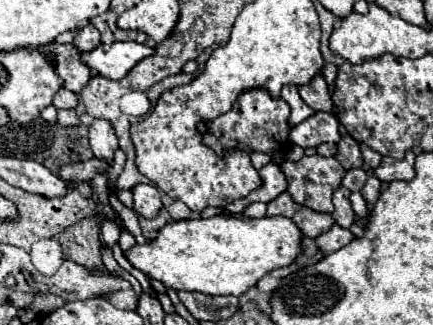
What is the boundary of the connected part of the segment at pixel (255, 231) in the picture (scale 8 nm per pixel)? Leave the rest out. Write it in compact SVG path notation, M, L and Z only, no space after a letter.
M217 215L209 219L183 219L167 223L157 239L149 241L147 245L135 245L125 253L129 263L141 269L145 275L161 281L165 287L185 289L185 291L199 291L205 295L243 295L247 289L255 287L255 283L281 267L291 265L303 253L303 233L295 223L287 217L261 217L249 219L245 215Z

